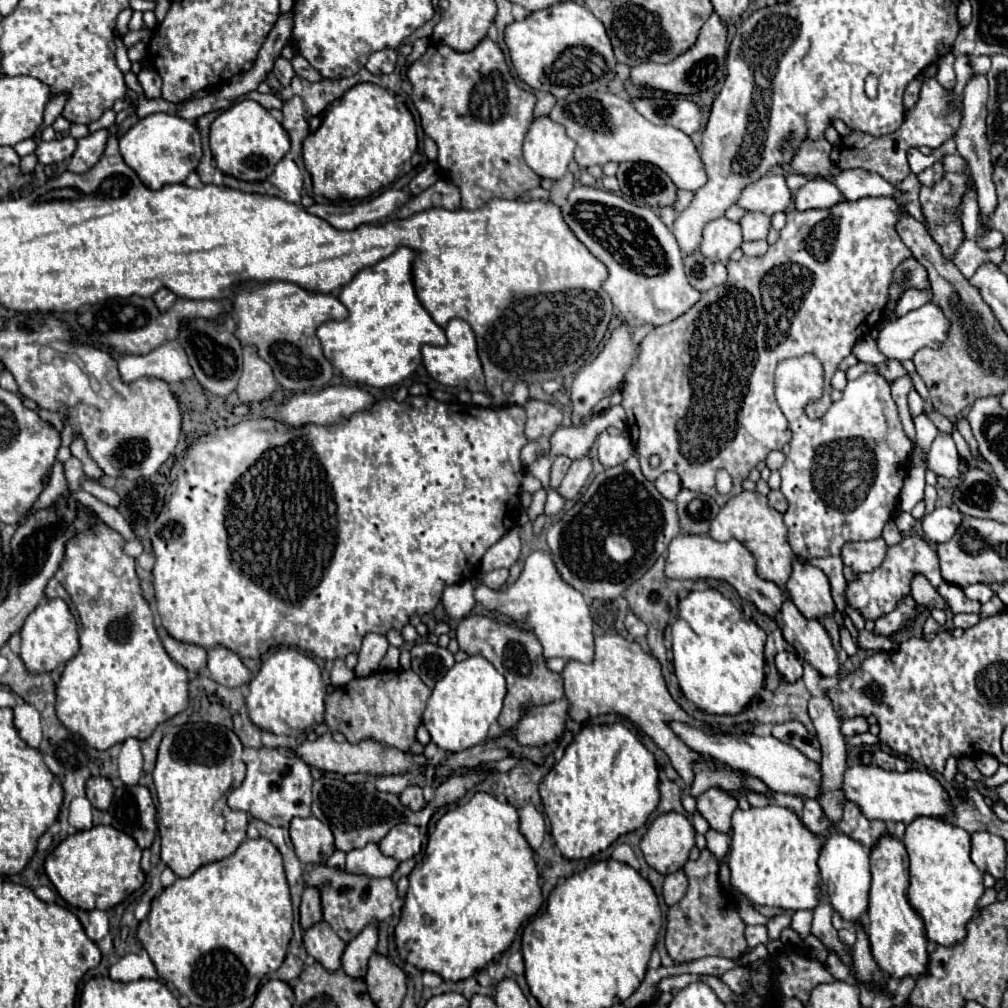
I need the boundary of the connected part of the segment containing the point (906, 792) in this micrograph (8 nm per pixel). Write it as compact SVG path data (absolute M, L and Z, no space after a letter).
M850 765L844 773L844 793L846 801L854 801L860 805L862 813L868 819L882 819L882 821L902 821L910 823L920 815L942 817L950 815L950 799L946 799L946 789L930 775L922 771L884 771L880 767L868 765Z

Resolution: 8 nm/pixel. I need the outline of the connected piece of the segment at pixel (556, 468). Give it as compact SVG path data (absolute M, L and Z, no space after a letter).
M560 455L560 457L554 459L554 463L552 463L552 475L550 475L550 487L552 489L560 487L560 483L562 483L562 479L564 479L564 475L566 475L571 463L572 460L564 457L564 455Z

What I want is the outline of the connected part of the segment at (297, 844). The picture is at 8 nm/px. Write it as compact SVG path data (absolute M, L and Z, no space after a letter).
M314 815L300 819L294 817L290 823L290 839L294 851L302 863L326 863L334 853L334 835L330 827L318 821Z

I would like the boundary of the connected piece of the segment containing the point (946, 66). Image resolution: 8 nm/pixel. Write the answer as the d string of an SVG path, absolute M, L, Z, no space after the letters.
M952 53L944 55L944 57L938 61L938 75L936 75L936 79L938 79L938 83L940 83L944 89L946 89L946 87L952 87L952 85L956 83L956 73L954 73L952 65L954 65L954 55L952 55Z

